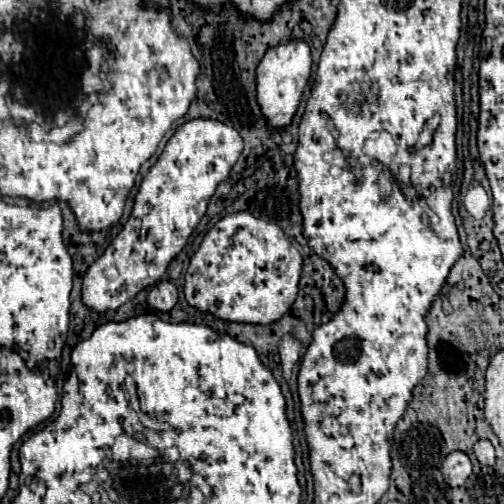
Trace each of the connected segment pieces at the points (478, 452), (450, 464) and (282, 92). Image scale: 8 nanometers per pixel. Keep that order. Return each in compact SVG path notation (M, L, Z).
M482 439L474 445L474 455L476 459L482 463L482 465L494 465L496 463L496 457L494 457L494 447L490 441Z
M454 451L442 463L442 475L450 487L460 487L472 473L472 463L466 453Z
M288 41L284 45L266 51L264 59L258 65L256 91L258 91L260 111L264 113L264 119L268 121L268 125L272 125L272 129L282 129L292 123L302 91L310 79L310 67L312 67L310 47L304 41Z

